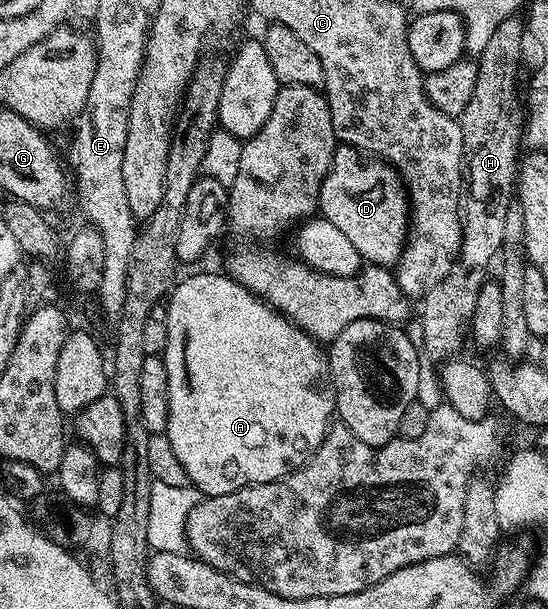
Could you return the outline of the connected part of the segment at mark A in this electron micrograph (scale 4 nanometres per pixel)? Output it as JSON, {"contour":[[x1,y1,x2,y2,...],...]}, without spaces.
{"contour":[[197,272,194,276,178,279,175,287,167,297,169,312,164,313,167,326,167,342,163,359,167,366,167,394,169,395,169,413,164,436,175,449,175,458,183,462,183,470,187,470,187,478,192,487,200,490,205,496,222,496,231,494,248,484,266,484,278,480,302,468,323,438,329,433,335,420,335,393,333,391,333,378,329,374,329,358,326,349,316,340,312,340,302,328,297,328,282,316,276,308,260,300,254,292,249,292,239,282,235,282,228,274,221,276,217,272]]}

